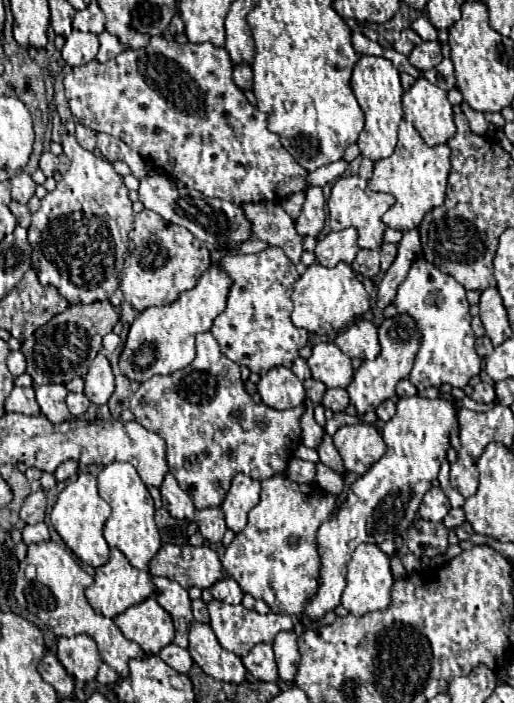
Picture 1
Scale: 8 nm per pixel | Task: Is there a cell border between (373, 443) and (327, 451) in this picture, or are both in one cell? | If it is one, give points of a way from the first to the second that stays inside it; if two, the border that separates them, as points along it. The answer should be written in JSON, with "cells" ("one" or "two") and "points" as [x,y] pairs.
{"cells":"two","points":[[332,435],[333,442],[335,443],[335,446],[337,447],[337,450],[339,451],[341,458],[343,459],[343,464],[345,470],[347,471]]}

